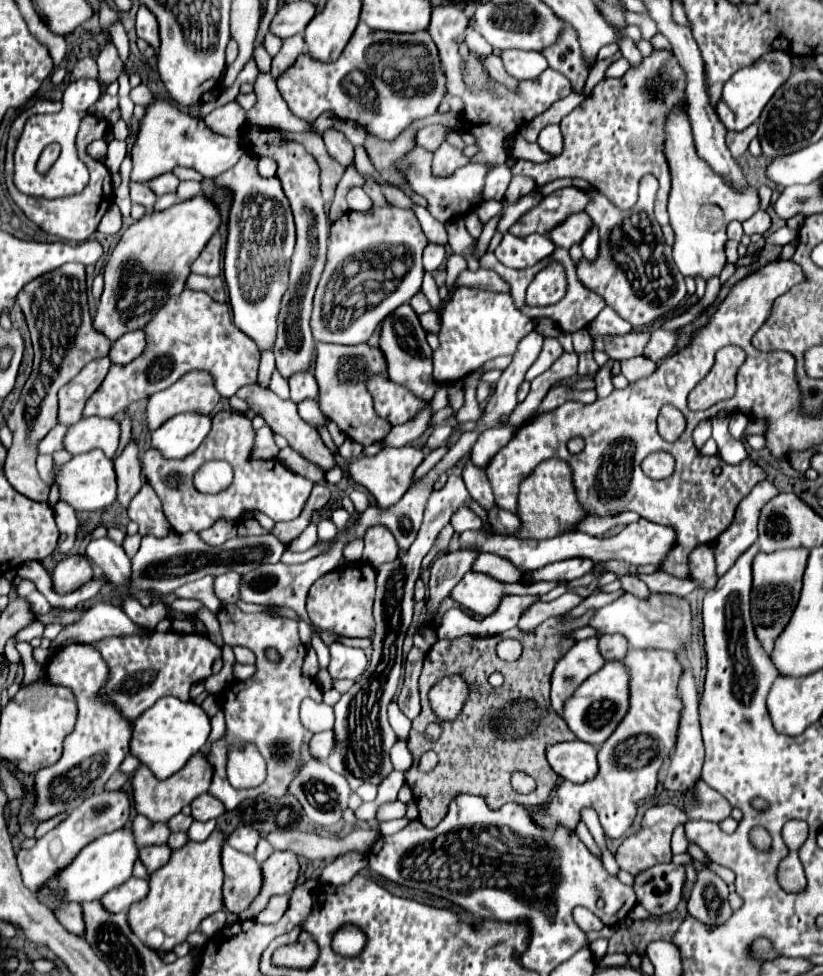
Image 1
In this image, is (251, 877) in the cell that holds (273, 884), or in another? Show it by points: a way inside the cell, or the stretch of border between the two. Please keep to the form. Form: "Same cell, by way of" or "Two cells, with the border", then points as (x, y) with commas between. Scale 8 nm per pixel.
Two cells, with the border (239, 915), (250, 908), (263, 890), (264, 875), (262, 865)

